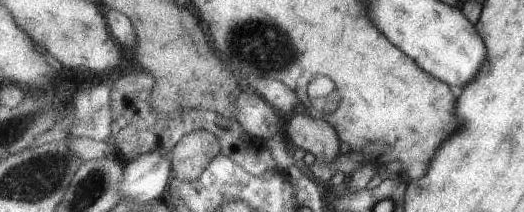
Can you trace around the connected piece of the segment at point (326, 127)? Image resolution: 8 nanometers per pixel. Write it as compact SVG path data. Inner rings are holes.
M302 106L288 121L287 127L293 146L312 152L325 166L336 164L342 155L341 135L337 126L324 119L315 118Z

